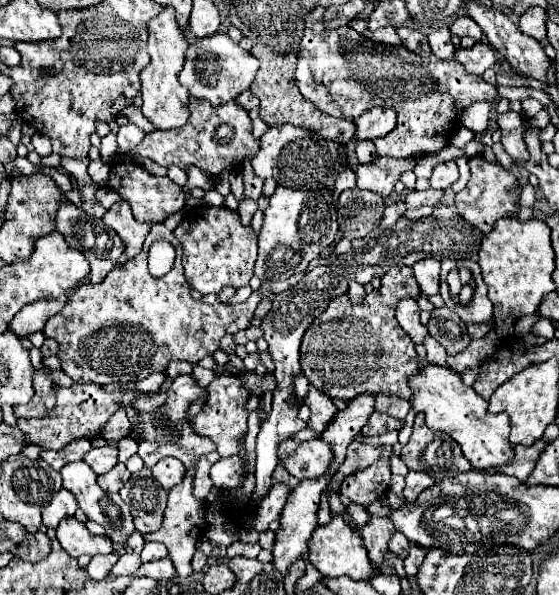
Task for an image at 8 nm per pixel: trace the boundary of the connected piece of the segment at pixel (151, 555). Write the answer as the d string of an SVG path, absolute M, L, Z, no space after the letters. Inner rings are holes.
M146 543L142 549L142 561L156 561L168 557L168 549L162 543Z

